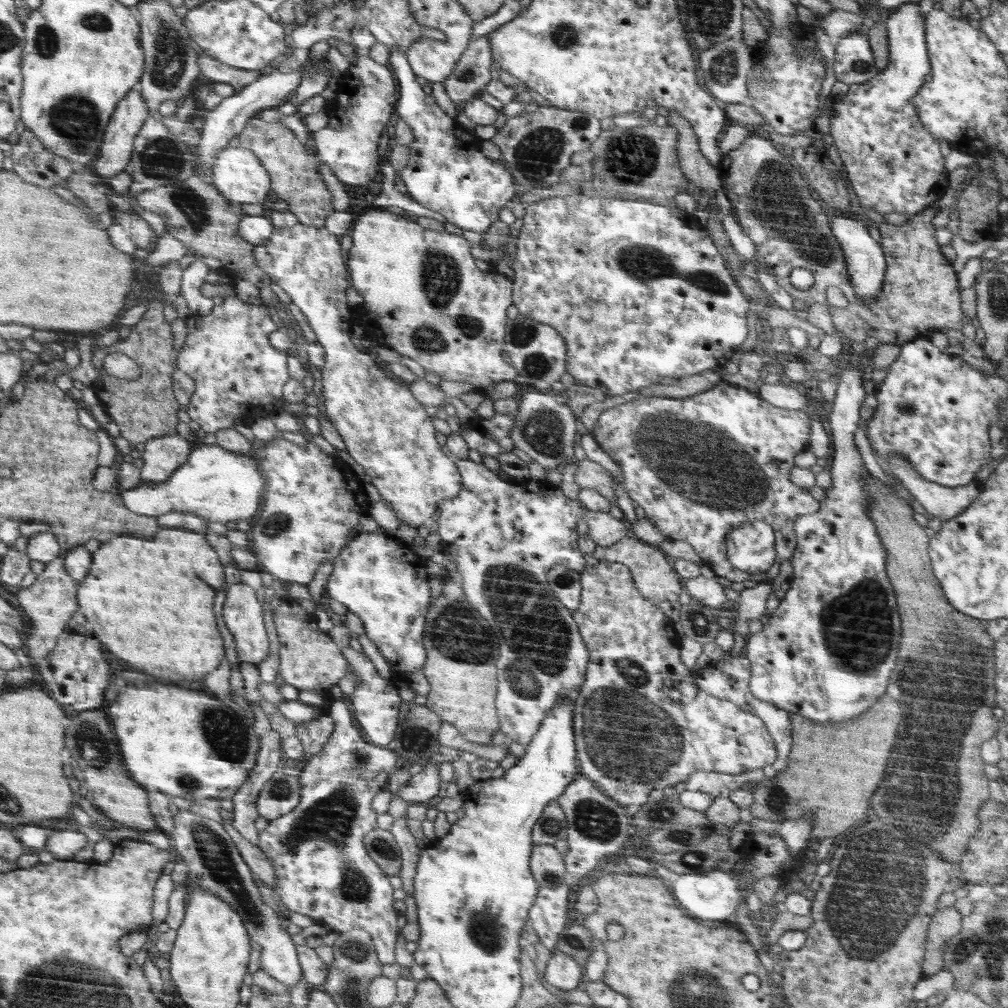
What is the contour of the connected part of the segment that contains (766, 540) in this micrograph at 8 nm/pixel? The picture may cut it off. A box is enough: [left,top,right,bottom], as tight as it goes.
[727,520,775,573]

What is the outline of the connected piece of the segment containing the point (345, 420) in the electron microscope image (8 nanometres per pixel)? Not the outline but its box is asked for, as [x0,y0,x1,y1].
[255,223,460,527]

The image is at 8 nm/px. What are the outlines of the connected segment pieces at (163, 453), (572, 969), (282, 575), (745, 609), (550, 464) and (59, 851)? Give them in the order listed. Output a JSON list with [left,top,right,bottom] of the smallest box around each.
[[136,436,195,483],[544,951,584,990],[249,437,372,586],[734,581,775,638],[510,388,576,471],[46,824,90,860]]

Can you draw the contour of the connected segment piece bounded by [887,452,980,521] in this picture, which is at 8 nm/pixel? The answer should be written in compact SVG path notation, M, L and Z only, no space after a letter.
M895 452L888 457L887 462L890 474L900 479L904 488L918 500L919 504L941 521L950 520L965 512L975 502L980 491L980 483L946 487L924 479L914 471L914 467L904 457Z

